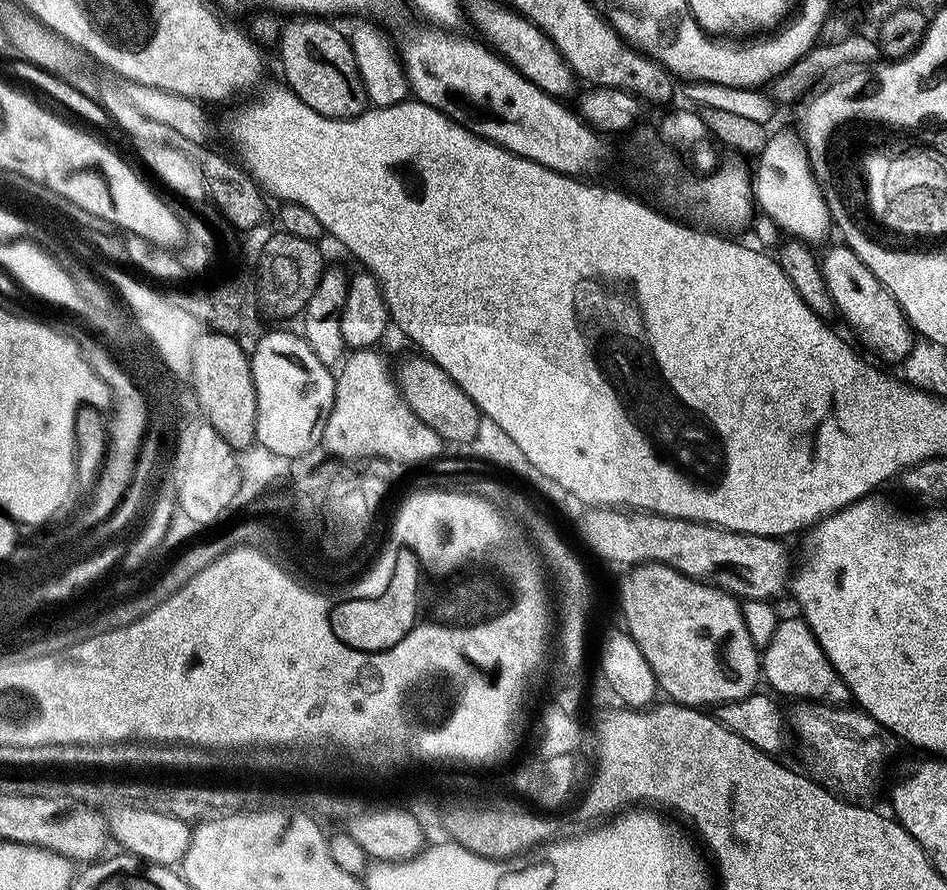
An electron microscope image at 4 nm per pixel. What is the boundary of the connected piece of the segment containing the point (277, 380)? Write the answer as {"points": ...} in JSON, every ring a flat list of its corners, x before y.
{"points":[[267,332,259,337,260,357,251,361,257,394,258,436,266,450,296,462,299,456,321,447,326,424,336,406,337,377,319,361,307,339,300,338,289,348,279,348,279,344,291,342,291,334]]}

